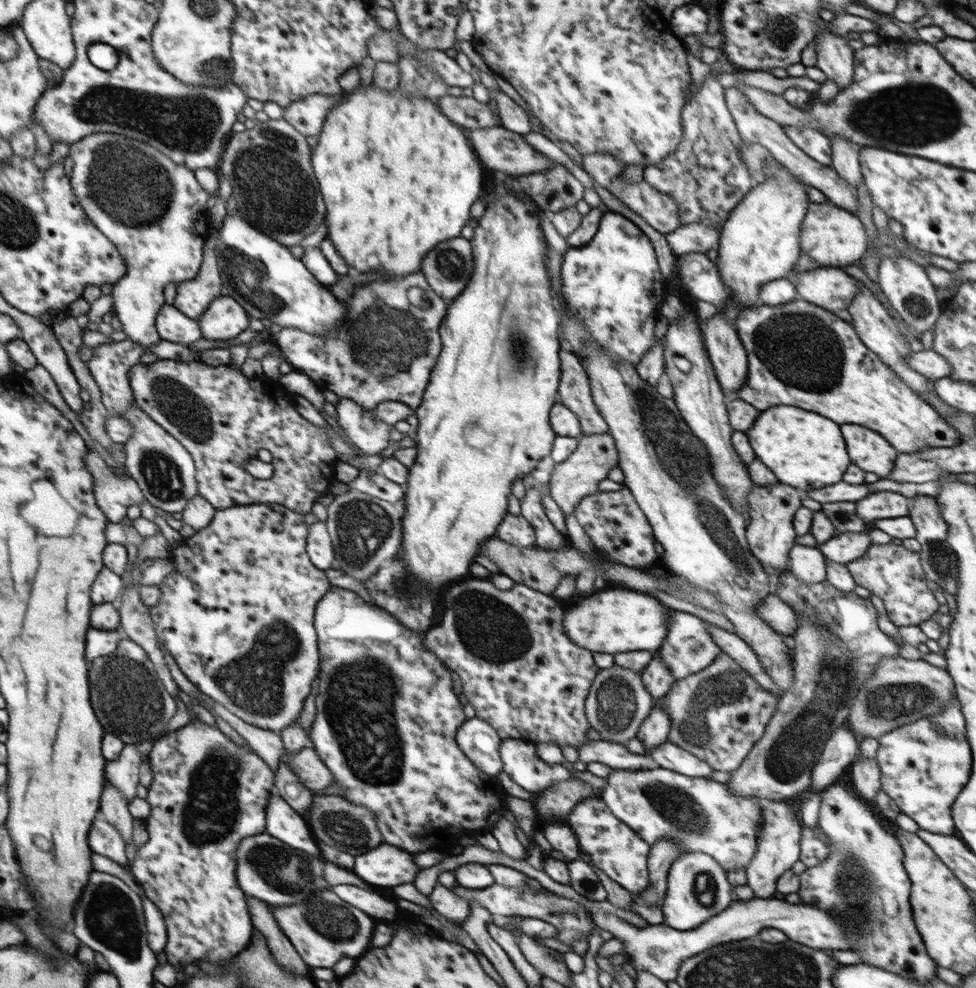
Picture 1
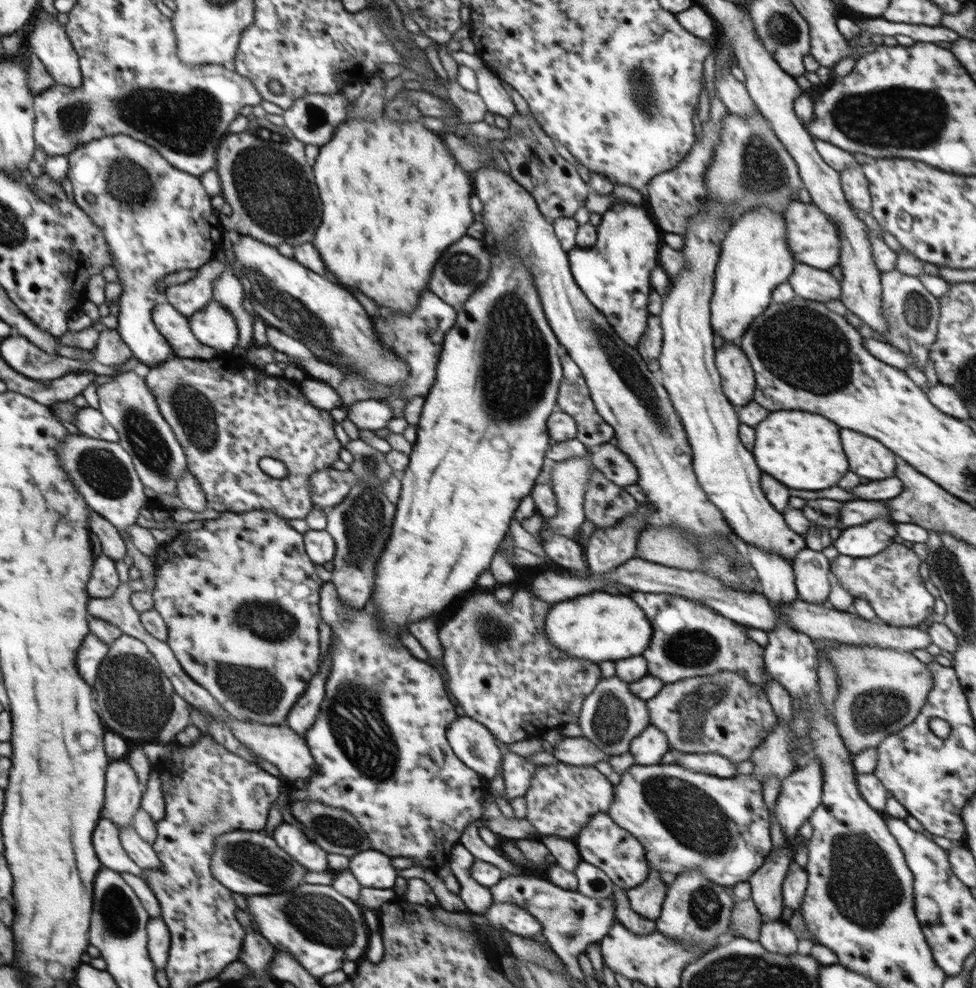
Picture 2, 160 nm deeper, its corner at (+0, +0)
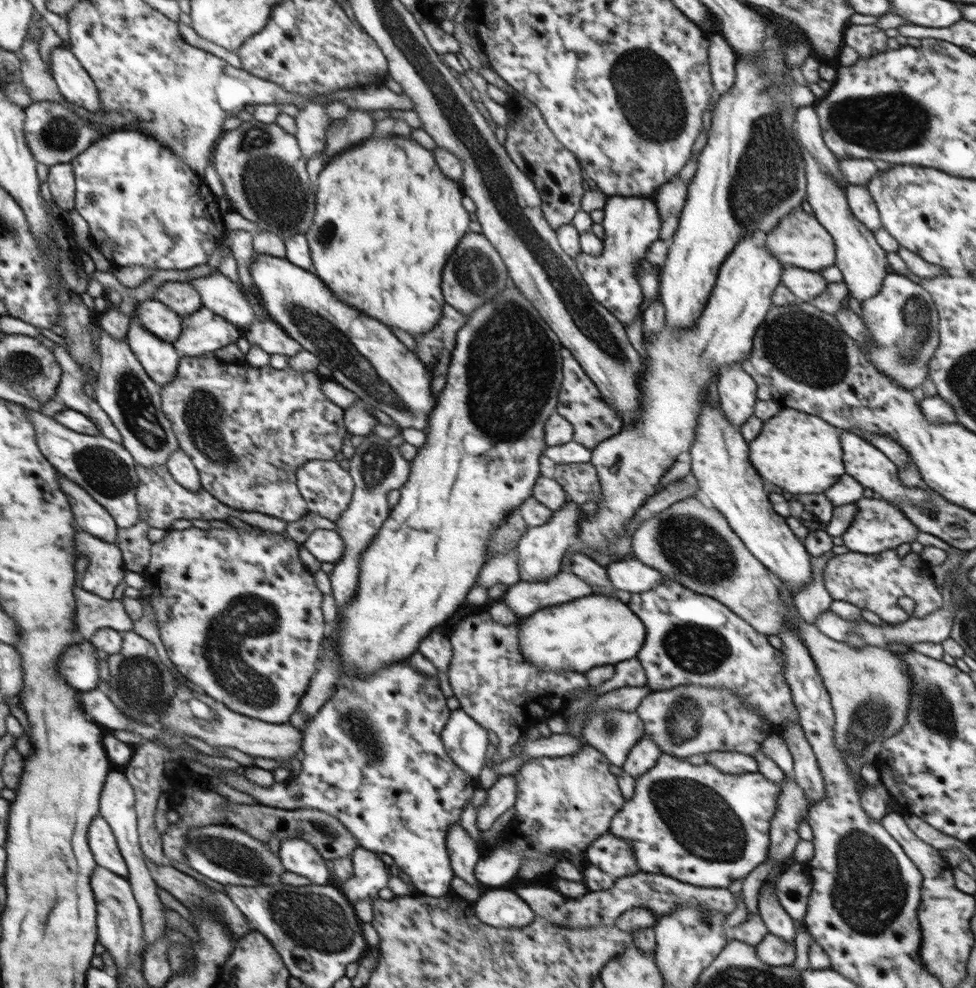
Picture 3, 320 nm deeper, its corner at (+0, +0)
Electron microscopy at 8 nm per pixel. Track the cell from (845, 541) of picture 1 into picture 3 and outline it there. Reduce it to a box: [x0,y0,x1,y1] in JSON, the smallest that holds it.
[841,496,919,555]

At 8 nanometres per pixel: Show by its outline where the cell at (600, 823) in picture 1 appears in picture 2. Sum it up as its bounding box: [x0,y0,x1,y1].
[574,813,651,890]

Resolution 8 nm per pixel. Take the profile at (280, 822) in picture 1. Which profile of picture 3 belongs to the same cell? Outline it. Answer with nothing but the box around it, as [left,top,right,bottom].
[278,838,330,885]

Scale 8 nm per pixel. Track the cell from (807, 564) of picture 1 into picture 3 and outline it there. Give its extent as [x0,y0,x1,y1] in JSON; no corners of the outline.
[793,552,835,625]

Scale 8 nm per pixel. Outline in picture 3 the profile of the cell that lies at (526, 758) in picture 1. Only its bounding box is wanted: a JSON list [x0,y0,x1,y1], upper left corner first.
[476,775,517,831]

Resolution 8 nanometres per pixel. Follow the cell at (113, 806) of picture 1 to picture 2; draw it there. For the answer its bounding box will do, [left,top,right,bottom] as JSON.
[118,826,161,870]

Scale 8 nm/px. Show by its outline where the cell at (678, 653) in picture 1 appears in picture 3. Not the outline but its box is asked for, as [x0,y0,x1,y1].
[627,579,799,727]

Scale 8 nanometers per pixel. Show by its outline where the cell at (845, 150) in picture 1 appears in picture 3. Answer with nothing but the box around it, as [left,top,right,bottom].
[845,183,883,232]

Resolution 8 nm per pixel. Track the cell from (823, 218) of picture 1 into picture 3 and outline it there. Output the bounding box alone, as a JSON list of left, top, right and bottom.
[763,207,835,272]

